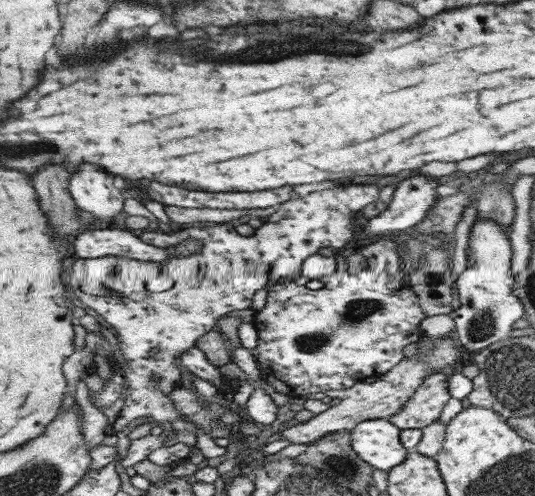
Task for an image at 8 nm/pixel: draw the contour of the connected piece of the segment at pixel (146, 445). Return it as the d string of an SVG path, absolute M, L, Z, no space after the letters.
M169 426L165 427L165 432L159 435L151 435L141 437L130 441L128 451L120 462L120 466L124 469L127 467L135 467L136 463L148 460L150 453L156 449L164 449L164 446L170 446L176 441L176 429Z

